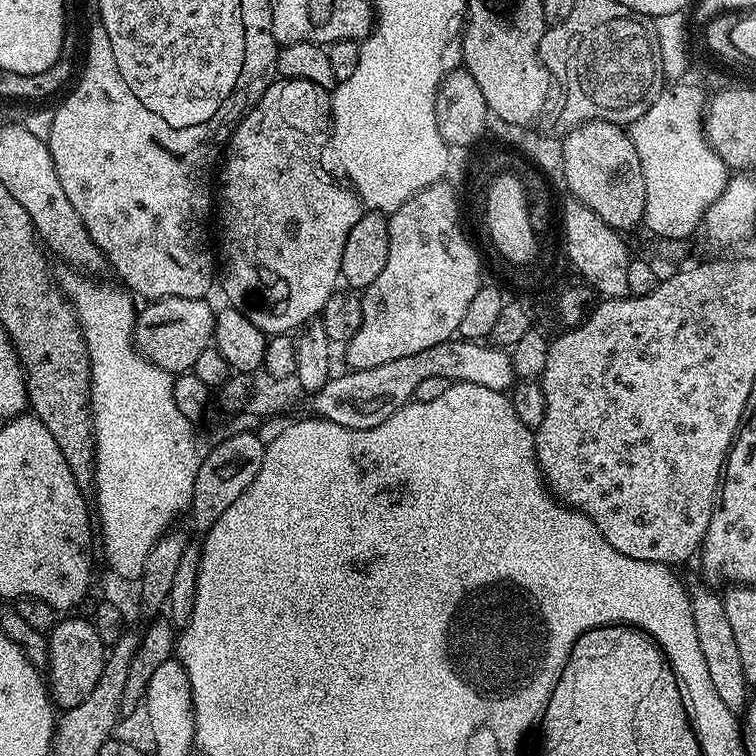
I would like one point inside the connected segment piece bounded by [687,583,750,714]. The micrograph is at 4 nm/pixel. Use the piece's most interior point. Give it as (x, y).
(716, 639)

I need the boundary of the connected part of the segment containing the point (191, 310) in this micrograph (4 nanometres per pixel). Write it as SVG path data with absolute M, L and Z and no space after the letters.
M162 298L145 303L139 309L136 317L136 335L134 337L136 348L154 366L173 374L183 374L192 371L194 362L198 362L198 357L202 350L213 347L214 337L216 335L216 313L215 307L208 305L207 299L198 298Z

